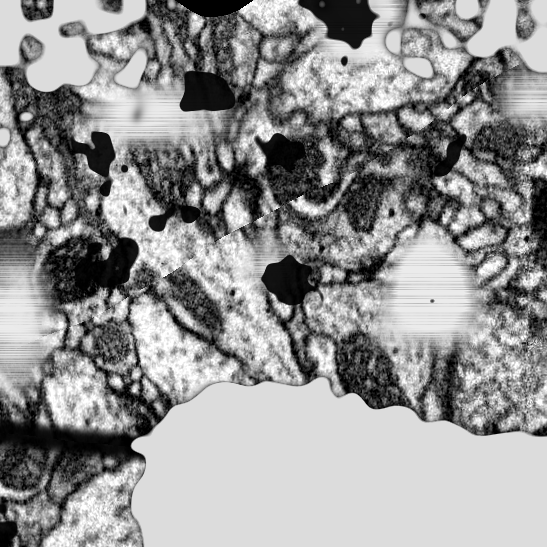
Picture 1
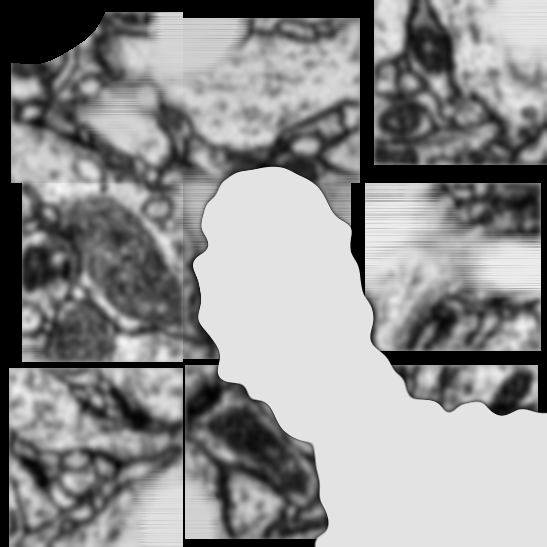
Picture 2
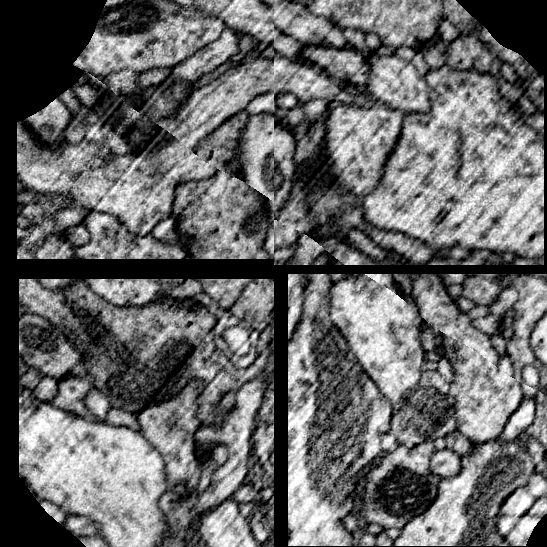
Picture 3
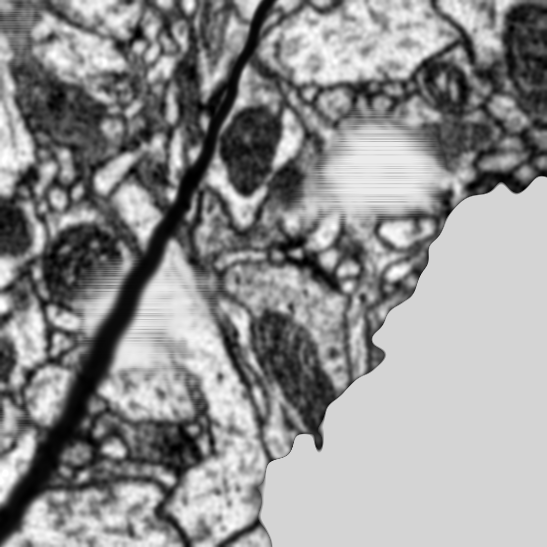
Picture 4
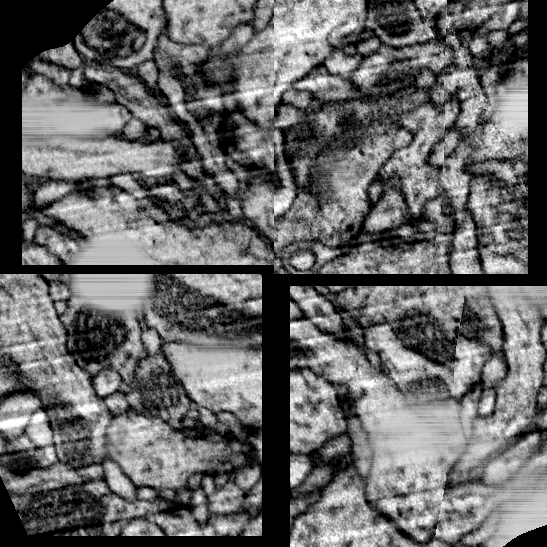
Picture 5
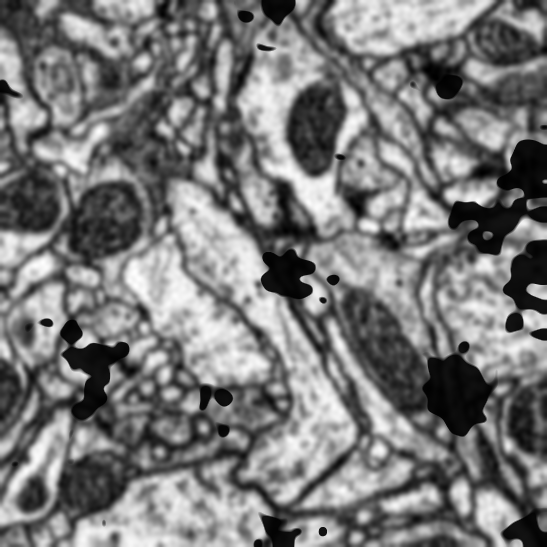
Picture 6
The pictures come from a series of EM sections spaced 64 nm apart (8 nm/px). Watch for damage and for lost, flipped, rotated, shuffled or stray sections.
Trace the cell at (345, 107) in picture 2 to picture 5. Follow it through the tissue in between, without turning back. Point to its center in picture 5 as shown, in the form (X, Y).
(340, 63)

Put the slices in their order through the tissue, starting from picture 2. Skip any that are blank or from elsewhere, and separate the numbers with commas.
2, 3, 5, 1, 4, 6

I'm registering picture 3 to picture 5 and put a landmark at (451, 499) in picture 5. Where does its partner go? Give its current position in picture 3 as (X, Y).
(390, 97)

